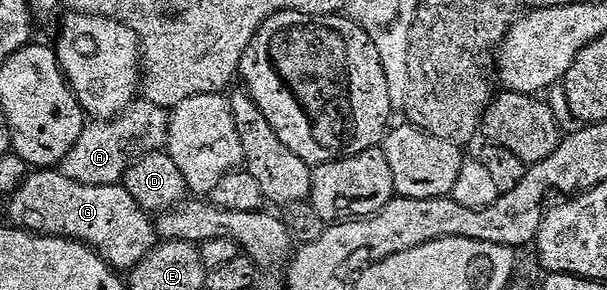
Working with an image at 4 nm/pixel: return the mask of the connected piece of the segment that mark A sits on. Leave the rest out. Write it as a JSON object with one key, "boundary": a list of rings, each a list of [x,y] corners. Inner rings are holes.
{"boundary":[[[136,99],[125,111],[109,121],[92,120],[84,124],[77,143],[65,155],[61,172],[69,179],[86,185],[118,185],[127,168],[137,159],[160,152],[166,146],[170,123],[168,110],[146,99]]]}

